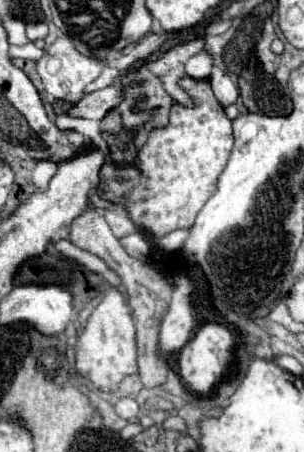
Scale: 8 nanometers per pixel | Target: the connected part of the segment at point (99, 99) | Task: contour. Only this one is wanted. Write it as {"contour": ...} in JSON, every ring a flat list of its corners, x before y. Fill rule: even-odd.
{"contour":[[109,85,101,91,87,93,79,103,75,103,67,111,67,115,101,121,107,115,107,111,115,109,121,103,121,99,123,99,123,85]]}

